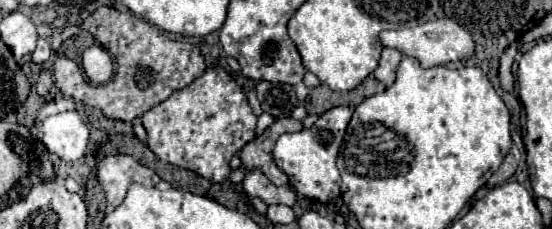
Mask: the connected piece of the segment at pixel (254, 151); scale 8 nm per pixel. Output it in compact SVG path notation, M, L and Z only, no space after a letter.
M294 118L276 120L270 128L266 128L266 132L262 136L256 136L252 142L248 142L240 150L240 158L242 158L244 168L246 170L262 170L272 184L288 186L290 180L276 166L276 162L272 158L272 148L276 144L278 136L282 136L284 132L300 132L300 130L302 130L302 122L298 122Z

